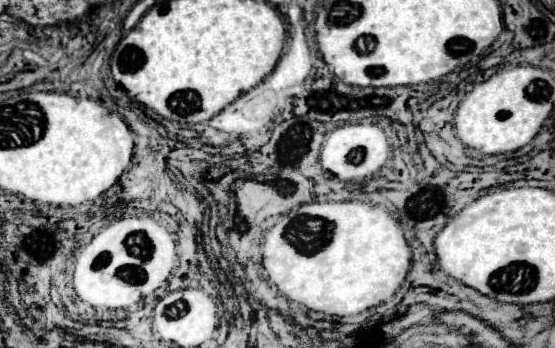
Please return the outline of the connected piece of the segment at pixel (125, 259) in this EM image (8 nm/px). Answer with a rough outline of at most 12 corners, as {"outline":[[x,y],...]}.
{"outline":[[154,217],[100,229],[74,261],[76,295],[124,309],[176,265]]}

